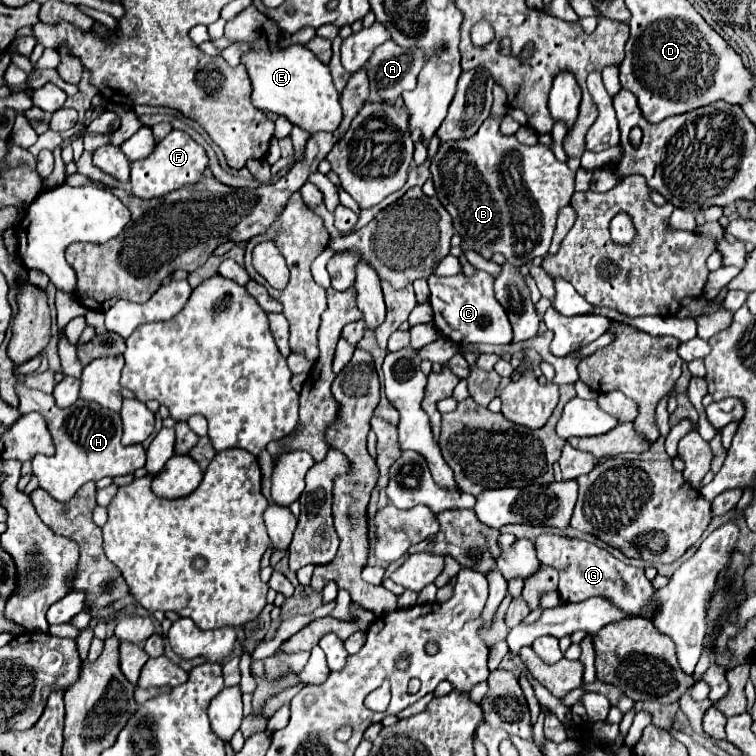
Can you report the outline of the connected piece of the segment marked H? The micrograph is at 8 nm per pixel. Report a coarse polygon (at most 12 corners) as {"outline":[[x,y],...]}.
{"outline":[[16,386],[18,412],[40,412],[56,454],[34,456],[40,488],[68,502],[78,488],[144,466],[122,422],[96,402],[58,408]]}

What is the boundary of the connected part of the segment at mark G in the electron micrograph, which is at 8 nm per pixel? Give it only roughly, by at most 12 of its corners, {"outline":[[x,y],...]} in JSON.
{"outline":[[558,534],[536,538],[542,564],[560,572],[562,602],[590,596],[622,612],[656,612],[642,568]]}

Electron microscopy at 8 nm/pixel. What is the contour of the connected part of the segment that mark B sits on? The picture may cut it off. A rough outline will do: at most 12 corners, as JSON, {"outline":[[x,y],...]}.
{"outline":[[488,116],[440,144],[436,198],[464,244],[506,256],[514,328],[540,318],[516,268],[548,252],[574,172]]}

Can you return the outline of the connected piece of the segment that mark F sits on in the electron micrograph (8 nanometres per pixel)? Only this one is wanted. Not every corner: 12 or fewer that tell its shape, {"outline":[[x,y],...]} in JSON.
{"outline":[[172,130],[134,160],[132,194],[160,198],[194,186],[208,156],[188,132]]}

